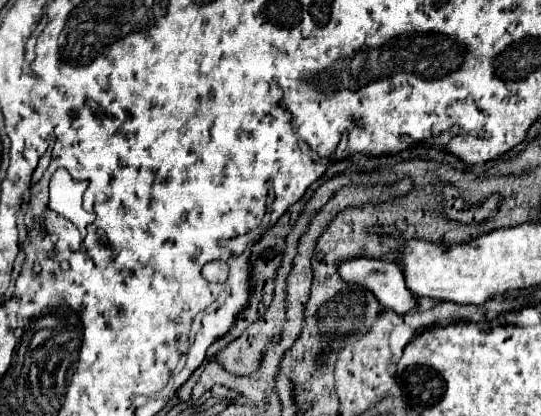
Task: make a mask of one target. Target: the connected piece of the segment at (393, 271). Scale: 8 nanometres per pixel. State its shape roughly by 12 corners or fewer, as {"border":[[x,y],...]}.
{"border":[[353,258],[347,282],[369,288],[383,308],[417,308],[403,268],[393,260]]}

